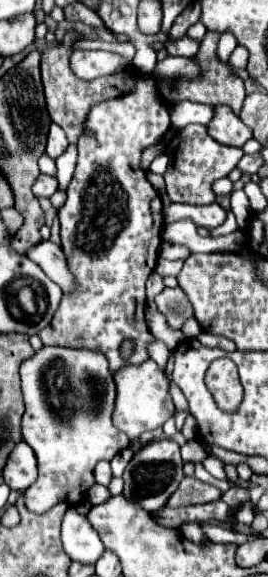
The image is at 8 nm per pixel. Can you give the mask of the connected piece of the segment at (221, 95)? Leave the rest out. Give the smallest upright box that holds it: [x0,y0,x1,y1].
[157,30,245,114]

